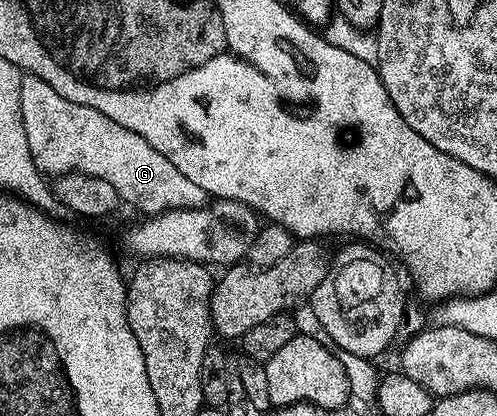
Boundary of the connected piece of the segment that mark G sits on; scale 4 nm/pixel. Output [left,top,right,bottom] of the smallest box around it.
[19,73,207,216]

